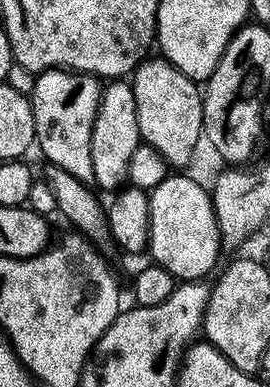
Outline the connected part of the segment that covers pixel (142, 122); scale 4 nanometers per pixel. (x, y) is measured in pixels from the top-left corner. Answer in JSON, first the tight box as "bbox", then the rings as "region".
{"bbox":[129,57,202,168],"region":[[[147,57],[134,68],[129,80],[132,93],[136,97],[136,125],[140,125],[140,140],[145,146],[156,149],[164,157],[167,168],[185,168],[192,157],[193,147],[202,138],[202,91],[195,80],[190,79],[180,69],[176,69],[164,57]]]}

